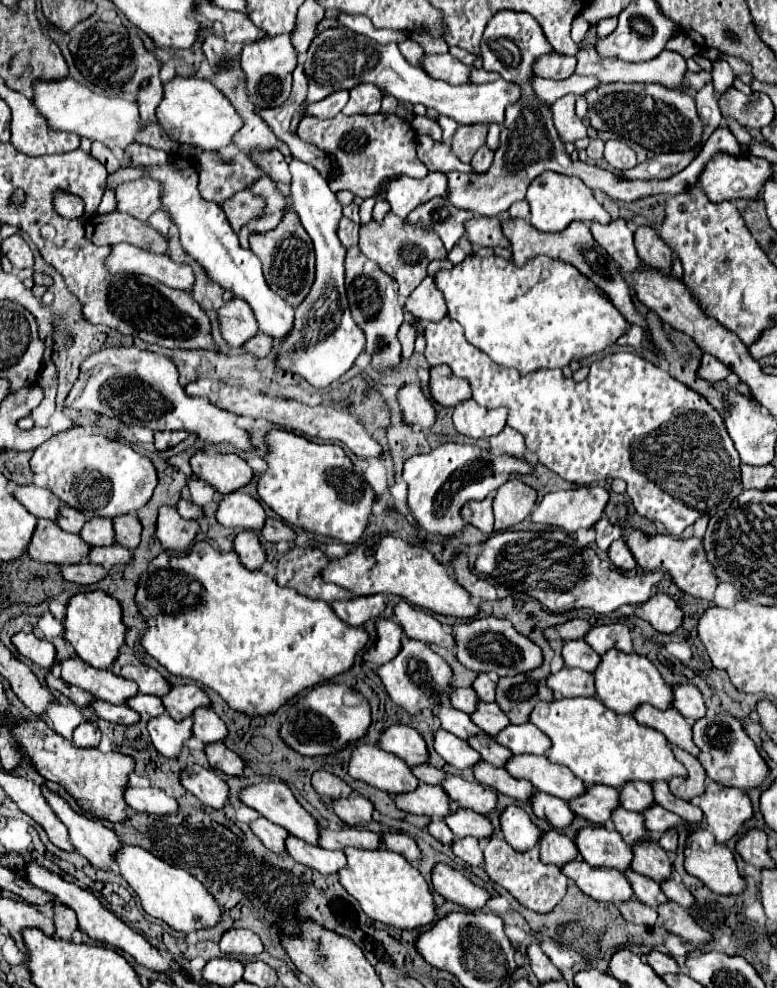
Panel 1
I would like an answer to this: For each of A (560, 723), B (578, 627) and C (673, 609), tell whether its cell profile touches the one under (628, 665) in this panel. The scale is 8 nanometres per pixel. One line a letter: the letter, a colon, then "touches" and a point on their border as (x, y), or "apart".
A: touches (610, 708)
B: apart
C: apart

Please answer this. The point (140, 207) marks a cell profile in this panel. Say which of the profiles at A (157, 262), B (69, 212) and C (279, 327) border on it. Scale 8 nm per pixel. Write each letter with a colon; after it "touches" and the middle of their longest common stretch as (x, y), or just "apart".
A: apart
B: apart
C: touches (161, 189)

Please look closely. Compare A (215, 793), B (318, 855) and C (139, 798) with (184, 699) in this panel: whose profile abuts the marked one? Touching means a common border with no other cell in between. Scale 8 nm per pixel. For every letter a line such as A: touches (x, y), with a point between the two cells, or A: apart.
A: apart
B: apart
C: apart

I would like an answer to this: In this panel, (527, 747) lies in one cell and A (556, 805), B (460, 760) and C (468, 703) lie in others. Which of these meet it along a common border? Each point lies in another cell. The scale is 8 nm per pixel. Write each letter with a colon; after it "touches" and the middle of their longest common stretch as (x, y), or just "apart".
A: apart
B: apart
C: apart

